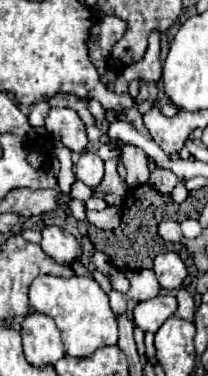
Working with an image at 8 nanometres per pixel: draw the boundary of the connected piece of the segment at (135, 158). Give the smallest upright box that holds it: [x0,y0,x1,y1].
[122,145,148,187]

